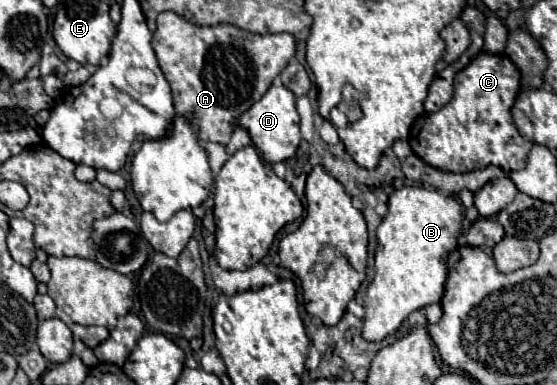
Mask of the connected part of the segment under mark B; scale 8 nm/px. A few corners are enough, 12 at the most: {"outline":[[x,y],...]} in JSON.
{"outline":[[403,186],[377,228],[363,338],[439,302],[463,207]]}

